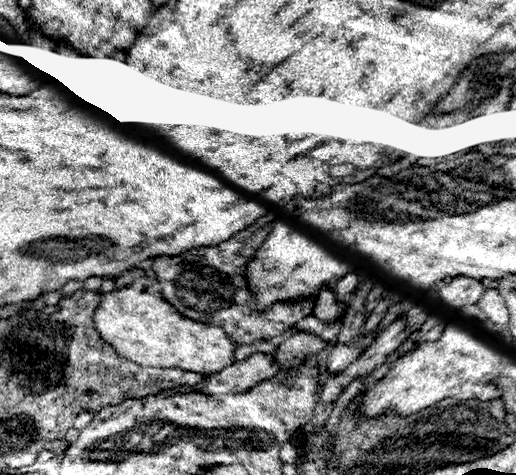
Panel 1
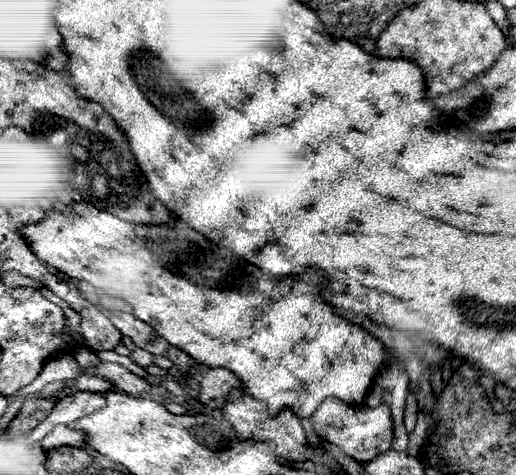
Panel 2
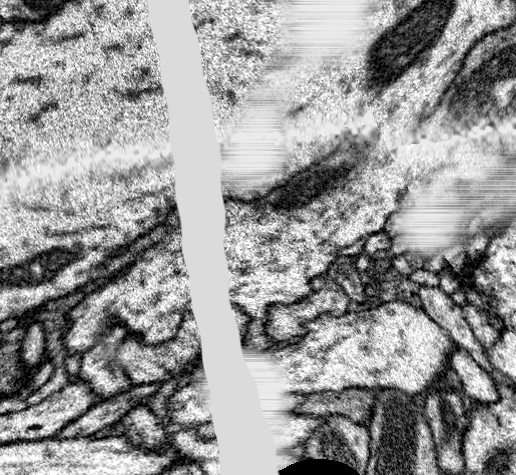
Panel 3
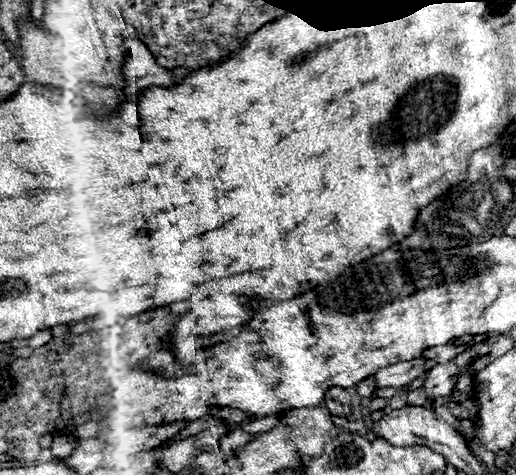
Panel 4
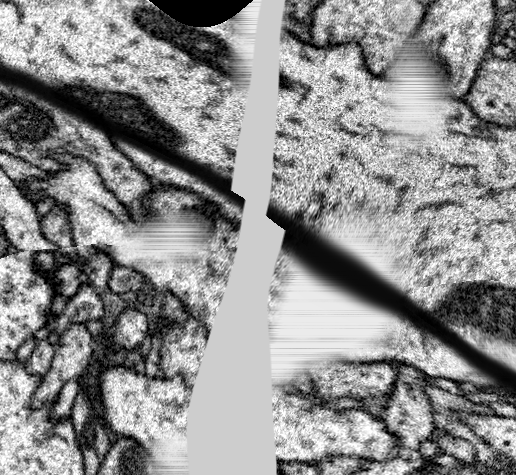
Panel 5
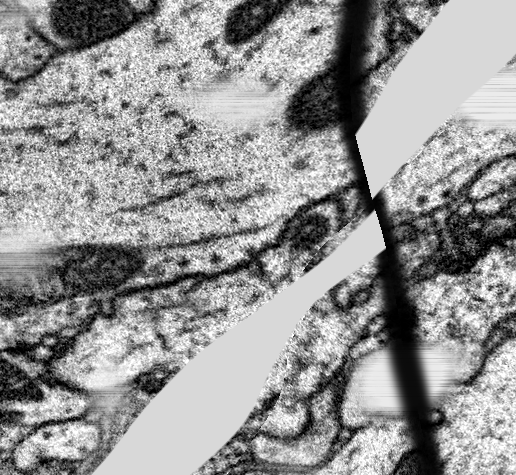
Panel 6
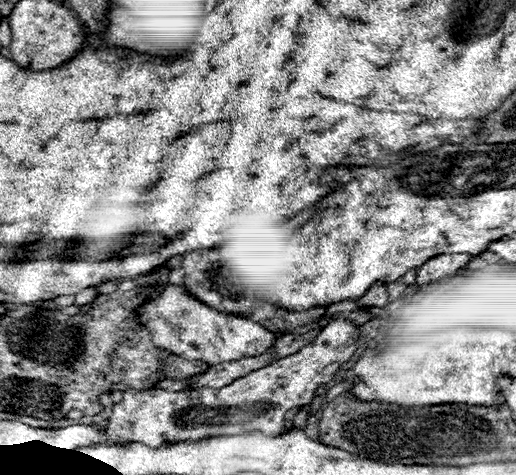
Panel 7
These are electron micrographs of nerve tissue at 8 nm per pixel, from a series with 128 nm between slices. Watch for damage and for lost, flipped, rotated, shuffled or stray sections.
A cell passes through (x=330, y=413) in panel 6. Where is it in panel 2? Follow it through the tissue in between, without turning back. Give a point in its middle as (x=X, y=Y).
(x=364, y=436)

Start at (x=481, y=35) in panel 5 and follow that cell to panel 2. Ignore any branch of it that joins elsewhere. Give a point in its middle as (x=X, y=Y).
(x=501, y=98)

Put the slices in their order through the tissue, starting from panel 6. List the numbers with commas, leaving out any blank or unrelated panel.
6, 5, 3, 2, 4, 7, 1

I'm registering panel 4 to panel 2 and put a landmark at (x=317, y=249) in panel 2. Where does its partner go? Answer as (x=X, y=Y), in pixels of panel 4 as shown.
(x=228, y=282)

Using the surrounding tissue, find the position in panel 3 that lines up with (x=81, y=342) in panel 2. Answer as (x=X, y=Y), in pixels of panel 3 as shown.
(x=475, y=280)

